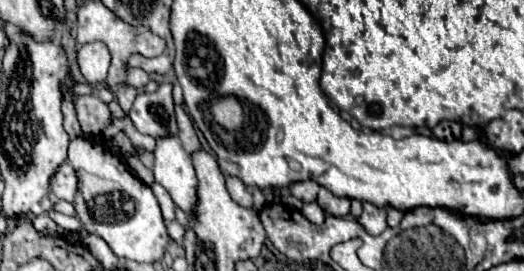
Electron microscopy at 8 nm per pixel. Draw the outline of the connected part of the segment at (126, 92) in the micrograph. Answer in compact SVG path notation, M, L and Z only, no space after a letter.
M121 86L117 90L117 102L119 102L119 106L121 106L123 112L131 110L131 106L135 102L135 96L137 96L137 90L133 86Z

